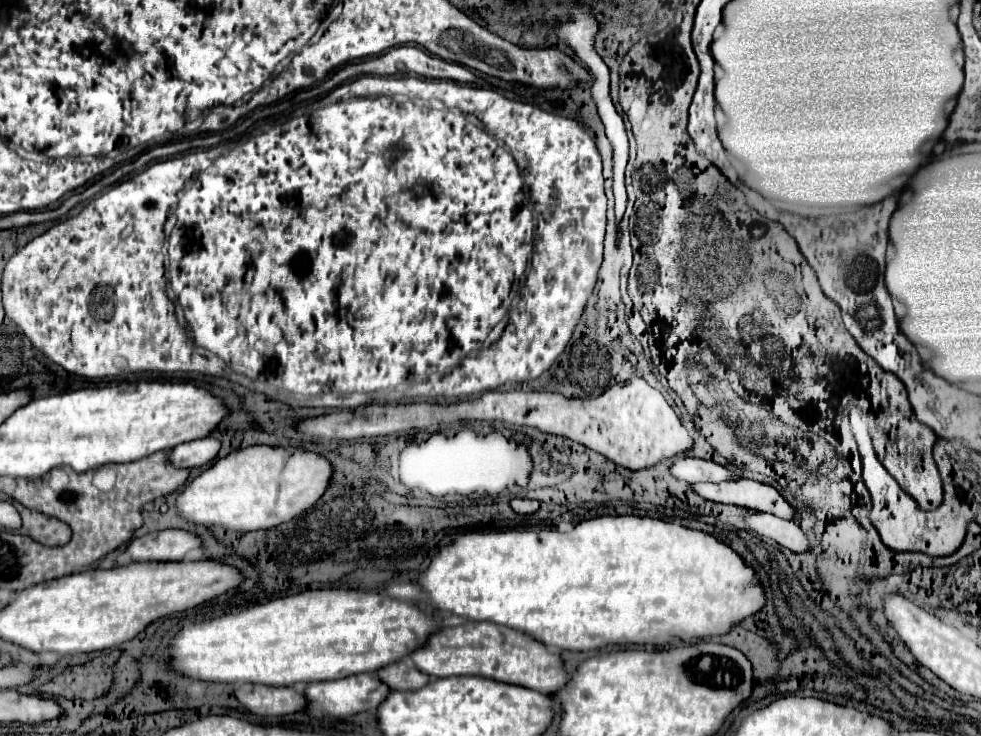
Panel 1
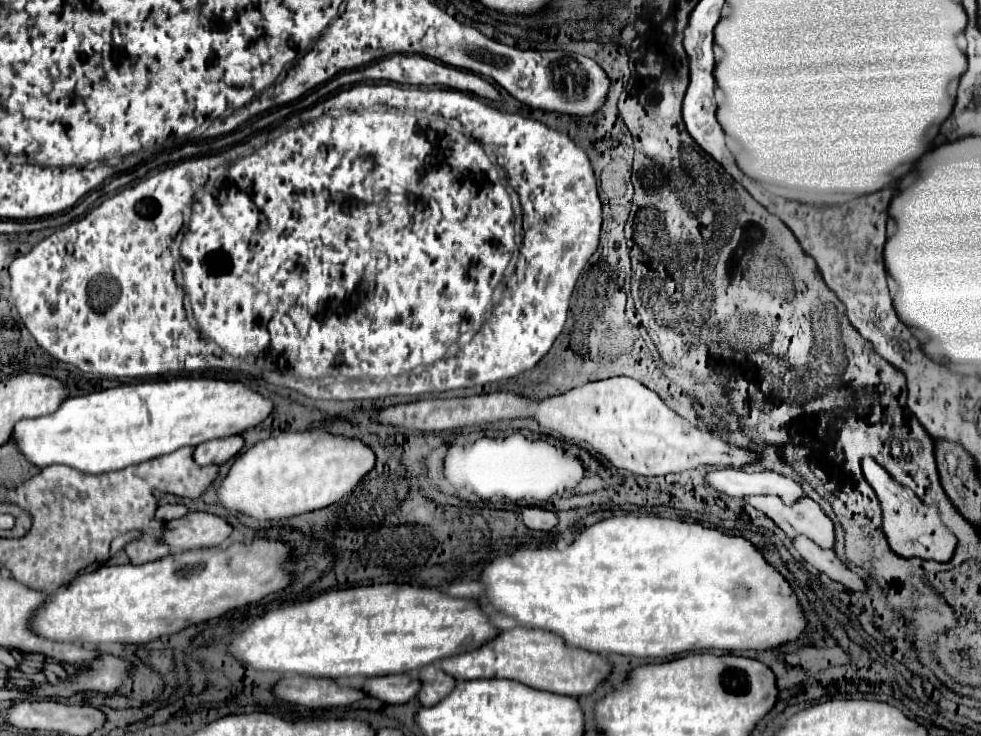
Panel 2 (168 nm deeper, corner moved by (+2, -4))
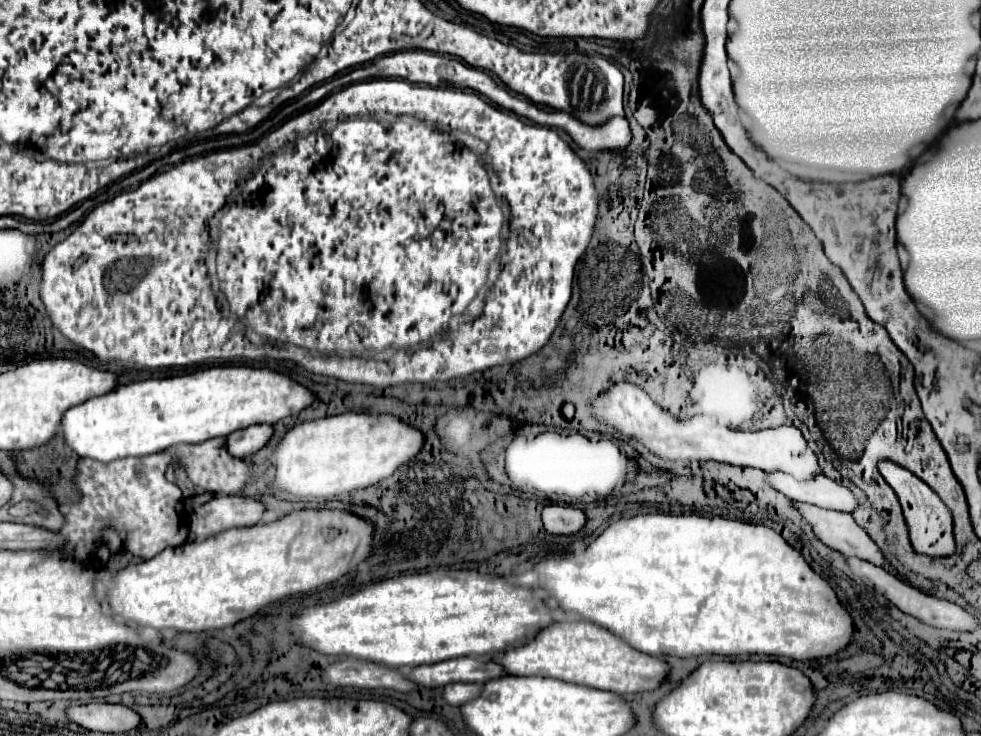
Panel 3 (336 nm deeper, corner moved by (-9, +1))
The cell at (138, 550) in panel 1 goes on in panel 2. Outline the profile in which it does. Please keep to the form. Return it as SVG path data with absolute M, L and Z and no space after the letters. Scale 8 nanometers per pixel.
M189 512L187 516L165 524L163 542L181 550L211 548L221 546L231 534L233 526L225 518L209 512Z

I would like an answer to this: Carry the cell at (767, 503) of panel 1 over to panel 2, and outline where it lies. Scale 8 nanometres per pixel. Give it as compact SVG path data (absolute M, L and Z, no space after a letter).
M753 496L743 500L767 514L787 536L807 536L825 550L835 546L833 522L811 498L803 498L795 506L783 506L783 502L779 502L775 496Z

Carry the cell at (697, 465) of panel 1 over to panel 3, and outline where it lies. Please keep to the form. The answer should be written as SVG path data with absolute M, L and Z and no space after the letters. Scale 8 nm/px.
M766 473L766 483L792 501L812 503L822 509L836 509L852 513L856 507L854 495L828 477L814 477L814 481L798 481L788 473Z

